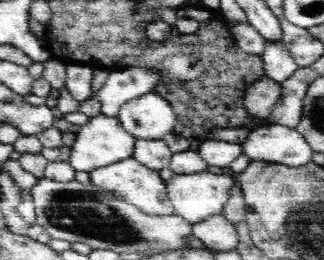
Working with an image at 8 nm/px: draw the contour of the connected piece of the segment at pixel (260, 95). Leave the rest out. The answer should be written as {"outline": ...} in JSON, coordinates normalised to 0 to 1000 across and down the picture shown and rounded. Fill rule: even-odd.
{"outline":[[[827,296],[781,323],[756,362],[753,415],[793,462],[836,450],[843,415],[864,392],[867,331]]]}

